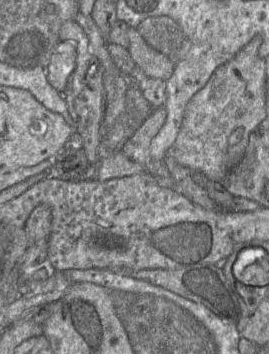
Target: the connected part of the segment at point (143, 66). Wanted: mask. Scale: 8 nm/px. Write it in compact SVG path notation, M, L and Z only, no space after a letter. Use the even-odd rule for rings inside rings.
M129 27L127 30L129 46L127 48L132 60L149 78L167 81L173 74L174 63L166 55L152 48L138 30Z

